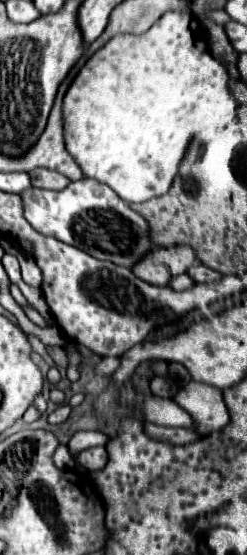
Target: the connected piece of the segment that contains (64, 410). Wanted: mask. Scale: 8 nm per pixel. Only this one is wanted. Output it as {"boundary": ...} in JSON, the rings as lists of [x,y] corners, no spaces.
{"boundary":[[[71,398],[68,404],[64,406],[63,405],[59,406],[53,413],[51,413],[48,417],[48,421],[51,424],[60,424],[66,421],[70,415],[71,409],[81,404],[83,400],[84,399],[82,399],[80,403],[76,403],[76,405],[74,405],[74,403],[72,403],[72,398]]]}

